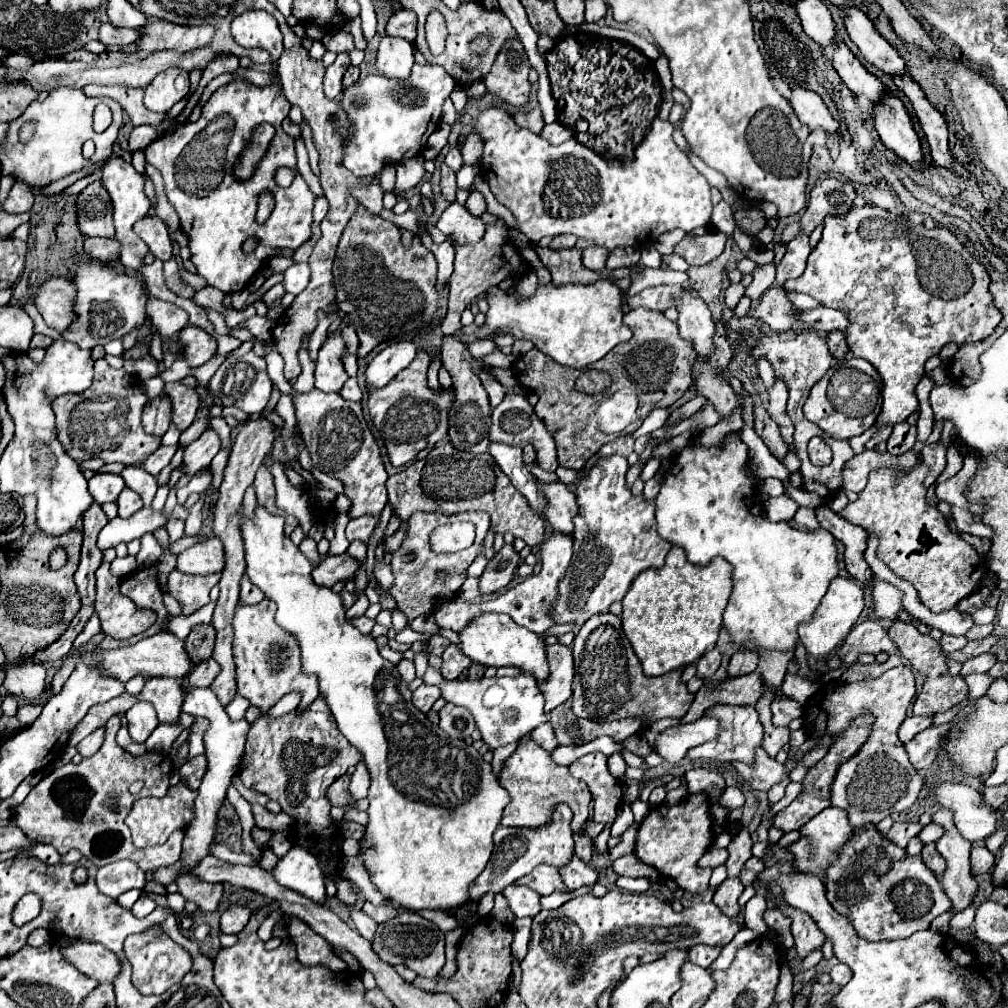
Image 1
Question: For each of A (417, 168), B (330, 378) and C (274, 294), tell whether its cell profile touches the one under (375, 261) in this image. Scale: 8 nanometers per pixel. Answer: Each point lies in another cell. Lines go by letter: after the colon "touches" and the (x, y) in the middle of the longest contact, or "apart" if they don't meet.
A: apart
B: touches (349, 317)
C: apart

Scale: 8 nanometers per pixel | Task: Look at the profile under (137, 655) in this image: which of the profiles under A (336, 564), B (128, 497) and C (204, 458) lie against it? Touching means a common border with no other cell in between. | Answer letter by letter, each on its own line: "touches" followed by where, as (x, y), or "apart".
A: apart
B: apart
C: apart

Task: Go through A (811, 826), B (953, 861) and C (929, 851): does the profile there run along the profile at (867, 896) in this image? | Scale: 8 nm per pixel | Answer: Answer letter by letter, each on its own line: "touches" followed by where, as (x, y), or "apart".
A: touches (838, 855)
B: touches (946, 893)
C: touches (928, 867)

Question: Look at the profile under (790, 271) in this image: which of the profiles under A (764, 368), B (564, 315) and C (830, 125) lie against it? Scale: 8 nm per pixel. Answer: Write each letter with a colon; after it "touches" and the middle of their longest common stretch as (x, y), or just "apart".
A: apart
B: apart
C: apart

